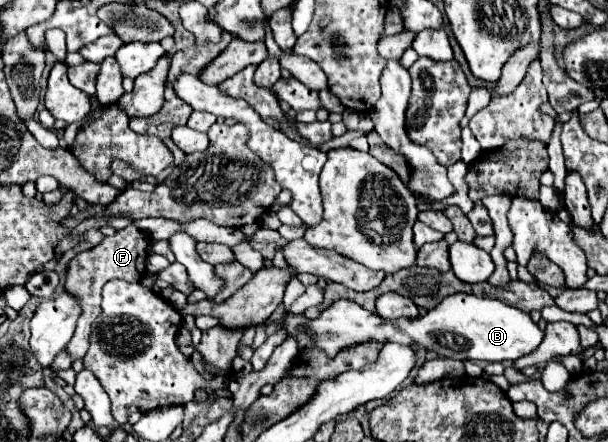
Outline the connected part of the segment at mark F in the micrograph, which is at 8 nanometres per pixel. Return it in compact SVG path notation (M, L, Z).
M127 226L125 230L115 232L109 238L103 238L103 242L91 250L79 252L77 256L71 258L67 264L67 276L65 276L65 290L71 292L81 300L83 314L77 320L75 334L67 346L67 350L75 358L83 358L87 348L89 348L89 336L91 336L91 324L93 320L101 314L101 288L113 278L121 278L127 282L137 282L145 274L145 260L147 260L147 246L151 244L151 238L147 232L139 230L137 226Z

